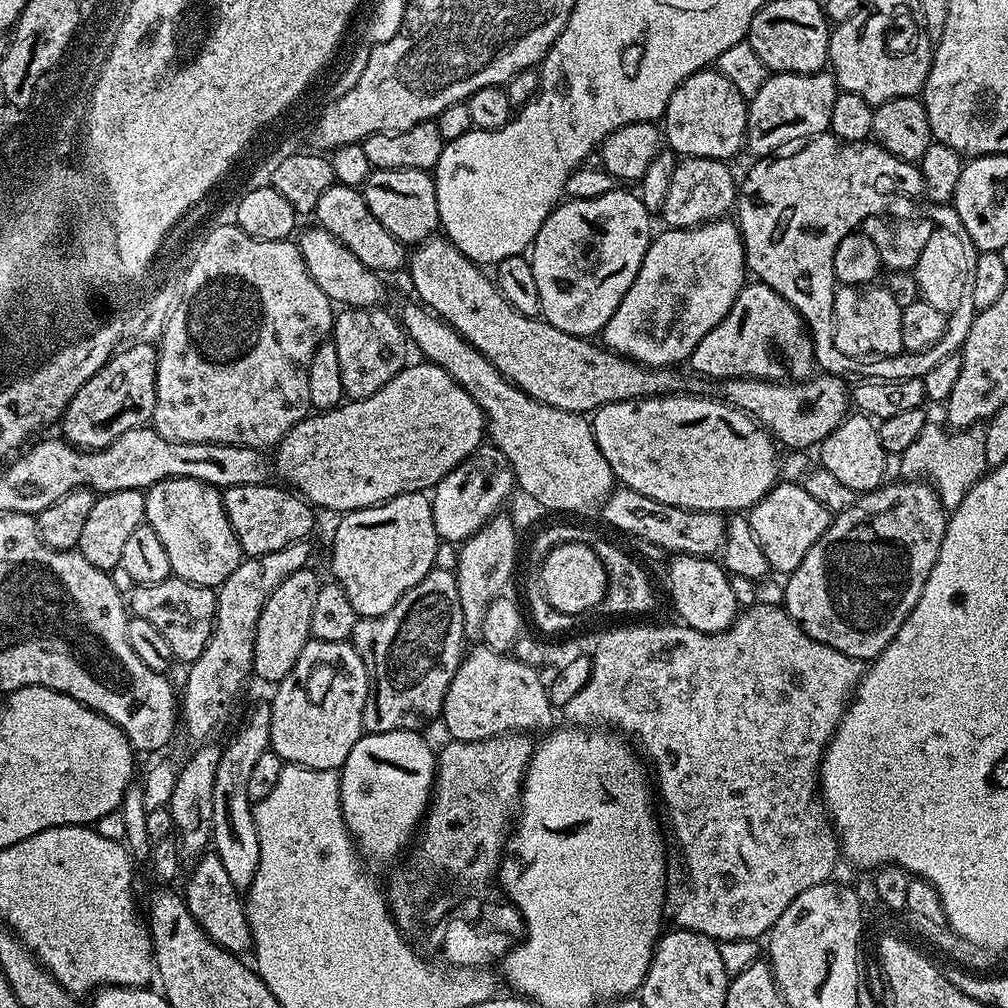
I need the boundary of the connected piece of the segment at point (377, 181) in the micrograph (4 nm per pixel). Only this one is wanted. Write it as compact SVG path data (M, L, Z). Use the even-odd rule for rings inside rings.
M377 168L364 179L362 191L370 214L405 246L421 244L440 228L436 182L428 172L413 168Z

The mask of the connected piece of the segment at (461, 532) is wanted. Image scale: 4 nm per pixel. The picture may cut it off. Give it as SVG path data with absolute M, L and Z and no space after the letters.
M495 445L479 446L433 488L430 499L435 532L441 541L463 543L503 509L501 506L514 487L509 459Z

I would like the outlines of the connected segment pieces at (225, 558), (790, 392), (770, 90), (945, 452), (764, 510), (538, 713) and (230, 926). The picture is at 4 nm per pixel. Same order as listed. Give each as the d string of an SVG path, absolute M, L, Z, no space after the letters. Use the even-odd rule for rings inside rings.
M183 476L150 485L144 492L144 519L152 527L154 534L158 534L166 555L170 557L173 577L194 582L198 586L219 589L220 584L226 582L226 578L230 578L230 574L234 574L234 570L240 565L240 543L228 521L221 489L213 484Z
M816 374L795 382L736 376L719 385L719 395L724 403L733 404L735 408L751 416L761 428L768 429L785 449L812 450L849 415L850 388L844 382L841 377L831 374Z
M828 70L806 74L778 72L769 75L768 80L762 82L758 94L748 100L748 121L744 135L747 151L752 151L753 157L767 158L797 142L825 135L830 129L830 114L834 110L837 91L836 78Z
M928 420L911 446L899 455L898 462L900 474L905 479L922 479L932 484L945 509L951 510L961 504L962 498L989 469L990 437L987 429L980 424L964 429L946 430L934 423L934 420Z
M777 482L753 508L747 509L746 515L758 546L762 546L762 554L766 554L769 569L781 574L793 572L798 567L802 558L806 558L806 550L810 550L810 546L822 538L833 517L826 506L806 494L803 483L800 482Z
M477 646L461 659L448 683L442 725L453 740L478 742L501 736L504 732L533 734L539 728L547 729L552 720L549 689L540 681L539 671L524 665L511 654L495 652Z
M205 854L193 864L196 865L188 876L188 885L182 888L190 914L218 946L228 952L247 953L252 947L252 931L248 925L246 911L244 912L244 904L240 901L241 889L236 888L234 882L230 882L230 874L226 874L219 856Z

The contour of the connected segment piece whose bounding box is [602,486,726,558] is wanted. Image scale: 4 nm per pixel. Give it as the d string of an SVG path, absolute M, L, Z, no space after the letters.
M623 486L617 487L602 505L604 520L612 528L625 532L625 537L636 537L645 545L653 544L656 548L665 548L668 554L715 557L724 547L725 517L718 512L695 512L678 506L666 506L666 502L654 502L654 498L646 498L646 494L638 494Z

